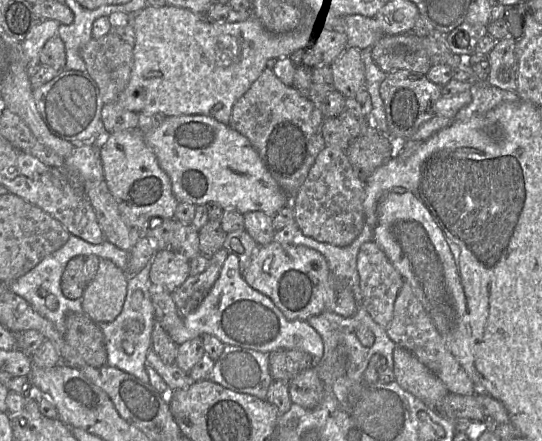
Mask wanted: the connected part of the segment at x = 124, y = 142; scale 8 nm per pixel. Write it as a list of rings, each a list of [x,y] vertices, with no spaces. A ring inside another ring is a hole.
[[[138,128],[106,135],[101,146],[101,160],[107,187],[114,197],[125,222],[145,235],[152,218],[173,219],[179,201],[173,194],[169,176],[160,167],[157,158]]]

